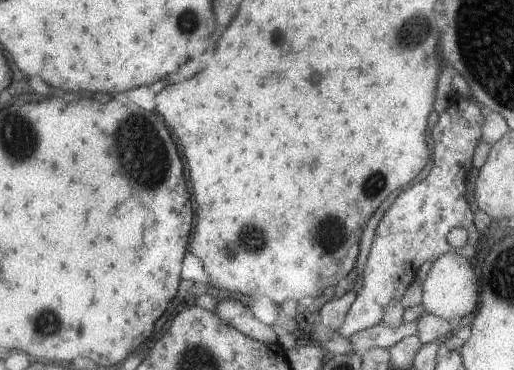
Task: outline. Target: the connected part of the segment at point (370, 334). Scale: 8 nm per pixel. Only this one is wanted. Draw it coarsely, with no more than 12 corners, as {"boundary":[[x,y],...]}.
{"boundary":[[380,321],[347,339],[354,352],[389,349],[416,335],[417,321],[397,327]]}

